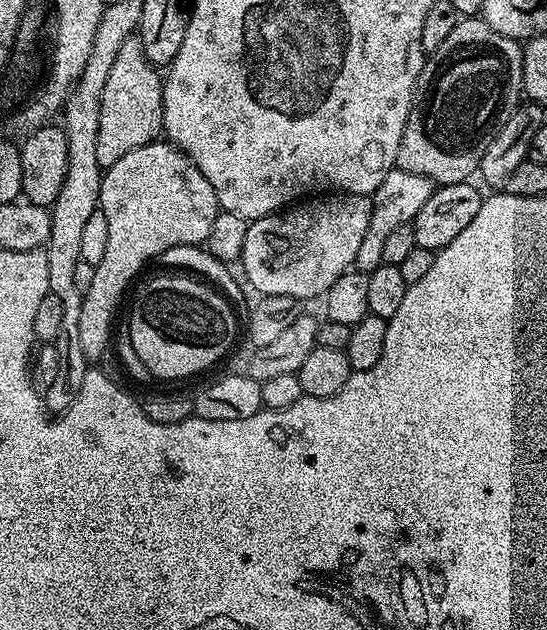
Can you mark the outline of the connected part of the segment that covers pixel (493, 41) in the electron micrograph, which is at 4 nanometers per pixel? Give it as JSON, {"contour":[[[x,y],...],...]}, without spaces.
{"contour":[[[461,18],[458,19],[455,30],[451,30],[451,34],[447,37],[443,46],[439,46],[439,50],[428,53],[425,65],[421,68],[421,73],[417,79],[417,89],[413,91],[413,101],[411,102],[411,110],[407,114],[407,126],[403,130],[403,138],[399,142],[399,154],[397,155],[396,167],[407,170],[411,174],[423,174],[423,178],[432,180],[434,185],[442,184],[464,184],[470,179],[469,176],[478,171],[481,167],[481,159],[483,158],[483,150],[489,145],[489,137],[493,135],[501,120],[511,118],[511,114],[516,110],[517,105],[522,103],[523,89],[523,58],[521,57],[522,45],[516,40],[507,38],[503,34],[499,34],[495,30],[491,30],[491,26],[487,26],[487,22],[480,18]]]}

